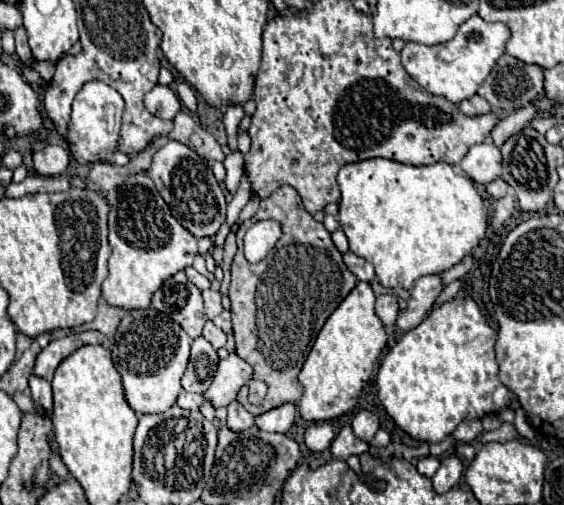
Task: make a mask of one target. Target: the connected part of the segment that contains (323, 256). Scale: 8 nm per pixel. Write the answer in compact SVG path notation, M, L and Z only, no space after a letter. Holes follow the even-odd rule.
M284 185L270 197L260 201L260 209L256 215L240 225L236 231L238 241L238 253L232 263L232 283L230 283L230 301L232 301L232 321L234 321L234 335L236 335L236 353L248 361L254 367L254 379L260 379L268 385L268 395L264 397L262 405L252 405L248 401L248 387L240 389L238 401L252 413L260 415L266 413L282 403L296 403L302 397L302 385L298 383L298 373L312 349L312 343L330 317L330 313L342 303L342 299L356 287L358 279L350 273L350 269L344 265L340 251L334 247L332 253L332 239L330 233L324 229L322 223L314 221L310 213L306 213L300 195L296 189ZM260 219L276 219L284 227L284 235L276 243L276 247L268 253L266 259L260 263L248 263L242 249L242 237L248 231L250 225L254 225Z

